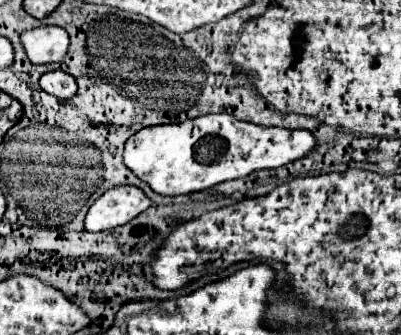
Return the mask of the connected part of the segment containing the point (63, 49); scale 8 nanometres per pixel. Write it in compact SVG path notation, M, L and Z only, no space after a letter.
M40 26L24 32L22 44L32 64L62 62L68 52L68 32L60 26Z

